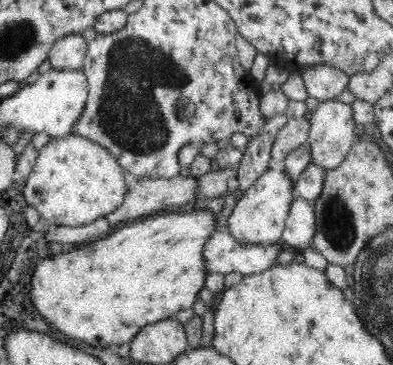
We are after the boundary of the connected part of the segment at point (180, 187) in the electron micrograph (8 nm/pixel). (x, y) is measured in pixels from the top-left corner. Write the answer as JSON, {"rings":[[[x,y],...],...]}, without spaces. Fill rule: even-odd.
{"rings":[[[177,175],[173,178],[157,179],[157,178],[143,178],[139,180],[137,185],[133,185],[128,193],[125,195],[124,203],[113,213],[106,216],[111,227],[116,227],[115,223],[123,224],[127,219],[137,219],[144,216],[154,216],[157,211],[174,210],[183,205],[193,203],[200,195],[199,181],[197,178],[184,177]]]}

